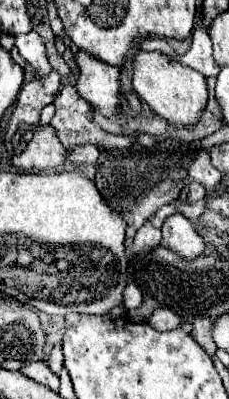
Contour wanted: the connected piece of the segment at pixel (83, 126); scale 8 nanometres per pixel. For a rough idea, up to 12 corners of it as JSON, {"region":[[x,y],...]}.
{"region":[[62,87],[50,127],[60,143],[130,147],[138,135],[108,135],[92,123],[94,109]]}

